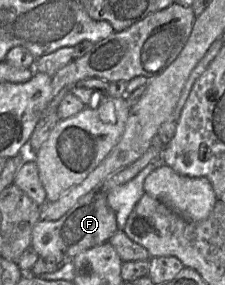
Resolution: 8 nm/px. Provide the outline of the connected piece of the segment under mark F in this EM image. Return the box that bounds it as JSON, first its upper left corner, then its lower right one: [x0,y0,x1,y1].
[31,186,118,263]

